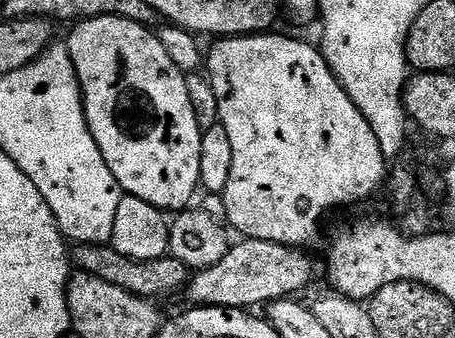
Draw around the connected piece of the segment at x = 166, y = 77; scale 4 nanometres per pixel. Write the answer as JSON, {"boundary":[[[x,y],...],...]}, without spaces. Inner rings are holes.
{"boundary":[[[87,17],[76,22],[70,29],[73,30],[69,33],[67,48],[71,63],[77,72],[77,82],[81,85],[81,102],[85,104],[85,118],[95,143],[99,143],[99,151],[103,151],[103,159],[107,163],[107,167],[111,167],[111,175],[115,175],[115,179],[119,183],[122,194],[135,199],[143,199],[143,203],[151,203],[156,209],[162,211],[170,211],[169,209],[173,209],[172,211],[188,210],[194,204],[193,196],[199,193],[201,183],[199,163],[203,151],[203,143],[201,142],[203,130],[199,127],[195,110],[191,105],[186,74],[182,73],[179,67],[175,67],[175,63],[171,63],[171,55],[167,55],[167,51],[163,48],[163,43],[158,39],[156,32],[152,28],[135,23],[131,19]]]}

